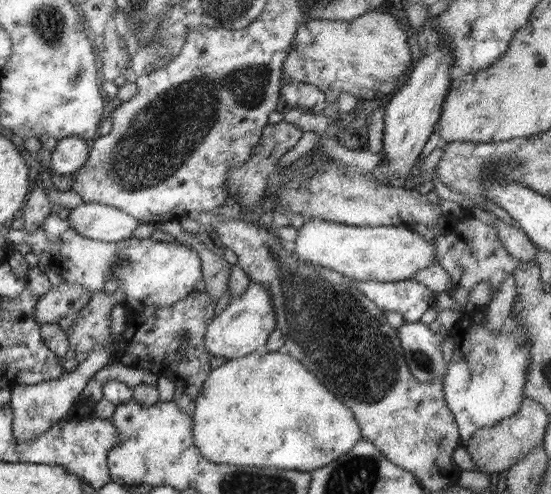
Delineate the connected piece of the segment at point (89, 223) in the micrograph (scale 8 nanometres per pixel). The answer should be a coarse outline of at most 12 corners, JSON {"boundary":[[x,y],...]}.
{"boundary":[[84,202],[67,216],[79,235],[107,243],[132,237],[138,219]]}

